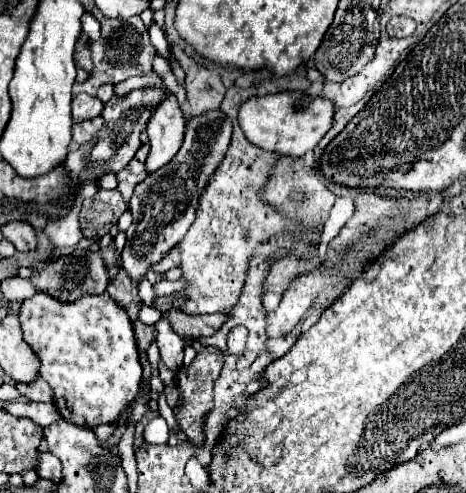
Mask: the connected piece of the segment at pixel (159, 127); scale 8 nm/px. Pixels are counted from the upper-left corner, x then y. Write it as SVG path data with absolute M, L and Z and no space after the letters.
M168 95L160 107L154 111L152 119L146 125L150 139L150 155L146 159L148 173L158 171L168 165L170 159L180 151L184 139L184 117L174 95Z

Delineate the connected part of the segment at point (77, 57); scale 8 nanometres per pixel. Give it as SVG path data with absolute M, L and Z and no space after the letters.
M82 33L80 35L80 39L78 39L78 47L76 47L76 53L74 53L74 63L76 63L76 67L80 67L80 69L84 69L84 71L92 71L92 51L90 51L90 47L88 47L88 37Z

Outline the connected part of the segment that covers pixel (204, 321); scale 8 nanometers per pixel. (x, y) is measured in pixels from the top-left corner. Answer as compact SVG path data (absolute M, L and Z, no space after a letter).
M158 297L156 299L156 309L168 317L170 325L176 329L180 337L210 337L214 335L222 323L228 319L224 313L214 313L214 315L196 315L190 317L176 309L172 305L172 297Z

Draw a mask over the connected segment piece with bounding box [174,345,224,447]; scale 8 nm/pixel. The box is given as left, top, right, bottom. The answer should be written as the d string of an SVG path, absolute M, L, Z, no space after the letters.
M206 345L206 347L198 349L198 355L192 359L192 363L188 367L182 367L176 373L176 387L178 387L178 393L180 393L180 401L174 407L174 417L176 417L176 423L178 423L180 431L188 437L188 441L194 447L202 447L204 445L206 437L204 437L202 425L206 421L206 415L214 407L212 389L214 389L214 383L216 383L216 379L220 375L222 365L224 365L224 353L222 353L222 349Z

